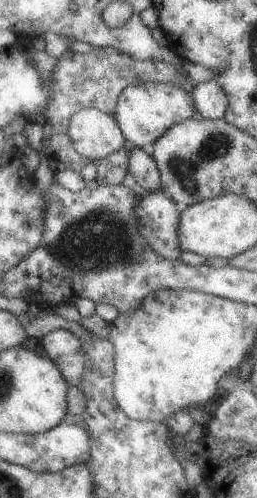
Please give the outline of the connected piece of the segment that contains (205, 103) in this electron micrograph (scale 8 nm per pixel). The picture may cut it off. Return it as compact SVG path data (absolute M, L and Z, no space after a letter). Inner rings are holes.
M214 80L204 81L194 86L193 100L196 110L206 119L222 119L227 107L228 96Z

